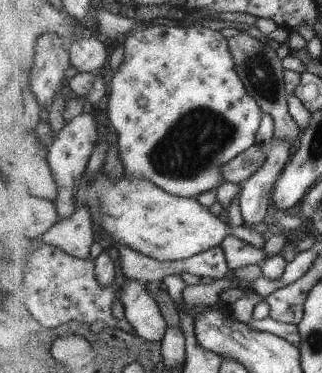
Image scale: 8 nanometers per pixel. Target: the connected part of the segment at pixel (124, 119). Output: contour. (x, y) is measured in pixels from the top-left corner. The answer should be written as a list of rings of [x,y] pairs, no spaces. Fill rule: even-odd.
[[[195,24],[190,27],[175,27],[175,25],[157,25],[143,28],[139,32],[133,33],[126,41],[126,59],[121,65],[119,72],[115,73],[111,96],[108,107],[109,119],[118,134],[118,148],[120,157],[117,160],[122,166],[122,171],[129,180],[149,179],[158,187],[166,190],[172,195],[185,198],[198,198],[203,193],[209,193],[213,189],[219,189],[218,200],[226,206],[226,213],[221,216],[228,223],[228,207],[234,201],[237,194],[242,195],[243,185],[235,183],[226,183],[222,168],[225,168],[233,159],[247,152],[251,147],[257,145],[257,133],[261,127],[261,111],[259,101],[252,95],[245,83],[245,79],[240,75],[239,68],[236,67],[235,56],[232,55],[232,49],[229,39],[215,29],[209,29],[205,25]]]

